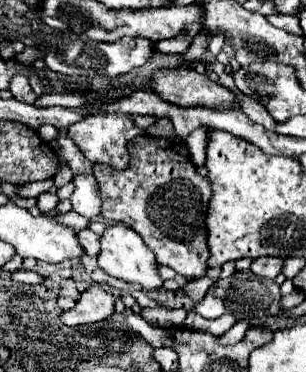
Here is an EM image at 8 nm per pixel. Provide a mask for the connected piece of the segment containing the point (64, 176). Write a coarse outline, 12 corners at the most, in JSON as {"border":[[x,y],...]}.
{"border":[[62,161],[60,173],[54,177],[56,189],[72,181],[72,171]]}

